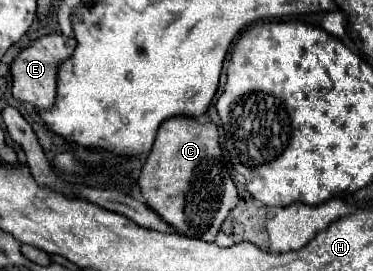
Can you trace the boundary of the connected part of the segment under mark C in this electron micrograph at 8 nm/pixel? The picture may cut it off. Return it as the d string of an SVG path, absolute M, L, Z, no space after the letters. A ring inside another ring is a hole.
M177 115L177 117L171 117L161 123L153 149L141 169L137 183L141 187L141 195L143 195L145 203L151 209L155 209L165 221L169 221L177 229L177 233L187 235L187 237L201 237L205 241L215 241L215 235L217 235L221 223L225 221L229 211L239 201L235 183L231 181L231 175L223 161L217 125L211 121L201 123L199 119L185 117L185 115Z

